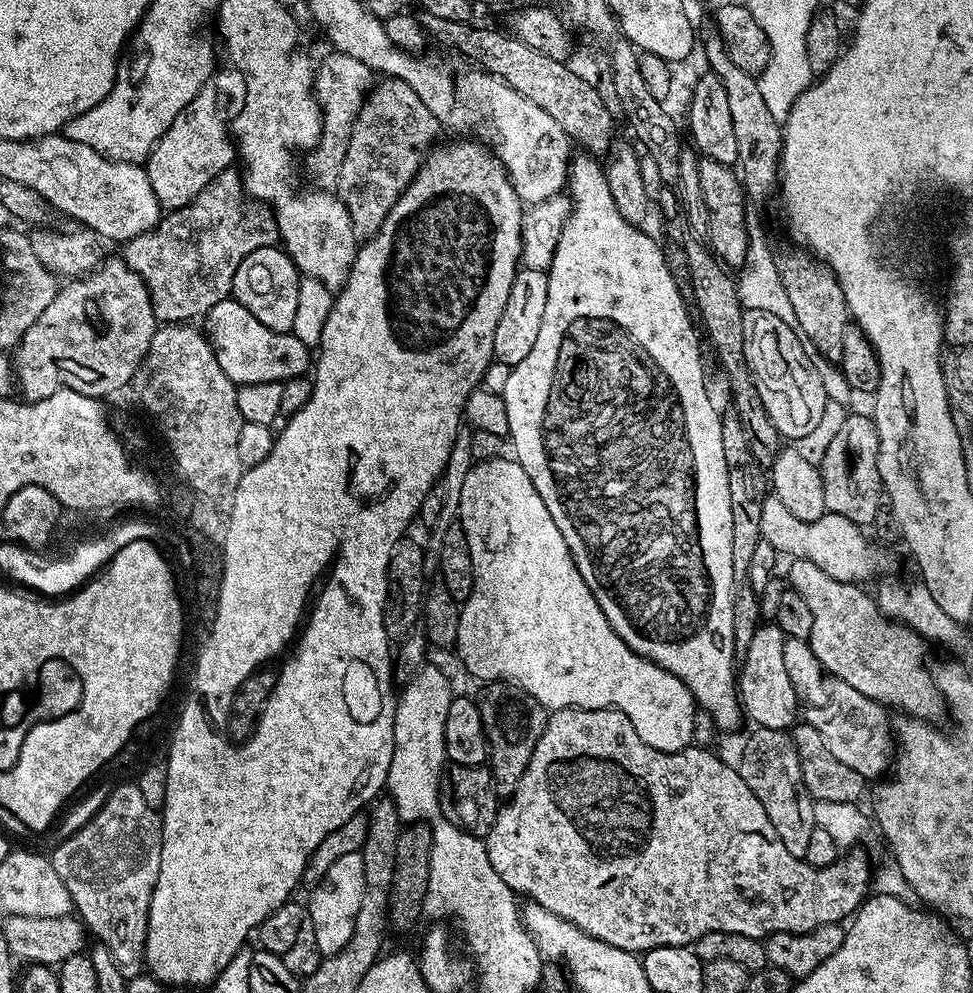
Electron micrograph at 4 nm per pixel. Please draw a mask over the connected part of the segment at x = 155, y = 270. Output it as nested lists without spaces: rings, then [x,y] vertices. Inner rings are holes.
[[[235,167],[227,168],[186,207],[169,211],[152,231],[138,234],[123,245],[122,258],[146,282],[152,295],[152,309],[161,325],[192,322],[195,316],[207,316],[215,304],[229,299],[234,274],[238,266],[242,266],[242,258],[280,240],[275,215],[265,205],[246,198],[241,173],[236,171]]]

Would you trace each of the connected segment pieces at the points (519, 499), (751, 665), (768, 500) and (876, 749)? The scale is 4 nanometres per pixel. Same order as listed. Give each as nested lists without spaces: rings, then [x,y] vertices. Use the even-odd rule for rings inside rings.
[[[514,458],[503,460],[481,460],[476,462],[463,483],[460,515],[458,523],[461,530],[466,534],[466,542],[470,546],[470,558],[476,561],[474,570],[474,590],[472,597],[463,601],[460,610],[460,621],[458,622],[458,638],[456,639],[455,651],[460,652],[460,660],[464,668],[472,676],[477,676],[480,682],[507,682],[519,684],[520,689],[529,692],[540,705],[549,710],[557,708],[619,708],[630,722],[634,722],[634,730],[638,730],[638,738],[646,742],[646,746],[654,746],[654,750],[663,752],[681,752],[683,748],[693,743],[692,735],[696,732],[696,712],[698,716],[698,705],[696,699],[690,694],[690,690],[674,674],[662,670],[654,662],[645,660],[626,642],[618,638],[618,634],[606,622],[606,614],[602,614],[602,606],[590,594],[590,586],[586,586],[586,578],[578,574],[578,566],[566,546],[566,538],[562,538],[562,530],[554,526],[554,518],[550,518],[550,510],[546,510],[546,502],[534,490],[534,482],[522,470],[522,466]]]
[[[775,622],[761,623],[760,629],[746,650],[746,658],[738,668],[738,691],[745,717],[753,720],[756,728],[788,730],[797,723],[796,704],[798,697],[786,674],[786,637]]]
[[[769,494],[763,500],[761,527],[761,539],[770,542],[779,555],[786,554],[791,559],[813,562],[820,570],[825,570],[830,578],[847,584],[864,584],[876,575],[883,575],[888,566],[888,558],[882,552],[884,550],[870,538],[869,541],[859,525],[829,512],[812,523],[802,522],[775,494]]]
[[[833,677],[827,681],[823,703],[809,705],[806,710],[805,723],[818,730],[826,748],[838,762],[845,763],[866,780],[878,780],[887,773],[886,768],[888,766],[889,769],[894,750],[894,730],[883,705]]]

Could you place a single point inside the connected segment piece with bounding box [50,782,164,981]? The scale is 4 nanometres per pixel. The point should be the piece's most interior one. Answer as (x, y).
(110, 866)

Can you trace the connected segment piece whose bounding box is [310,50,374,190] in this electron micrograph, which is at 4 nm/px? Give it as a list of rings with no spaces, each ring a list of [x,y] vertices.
[[[335,50],[329,51],[329,53],[321,64],[319,61],[315,65],[316,100],[320,103],[320,112],[324,115],[324,121],[320,141],[316,143],[316,147],[310,153],[312,176],[317,180],[315,183],[324,190],[331,189],[337,178],[340,177],[352,127],[362,110],[365,96],[374,87],[374,73],[370,66],[366,66],[366,62],[358,62],[358,58],[350,58],[350,54],[342,54]]]

